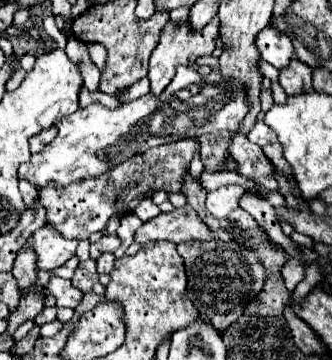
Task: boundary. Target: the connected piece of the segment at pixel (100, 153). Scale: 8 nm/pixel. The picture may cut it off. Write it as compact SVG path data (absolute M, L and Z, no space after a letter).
M182 65L178 67L174 81L158 97L148 93L134 101L120 103L118 109L88 105L58 119L56 139L40 153L32 155L32 159L18 169L18 177L40 187L46 187L48 183L78 183L102 175L132 155L162 143L200 137L210 131L238 131L246 111L250 111L250 107L246 107L246 91L242 91L242 83L222 79L218 67L202 77L196 69Z

